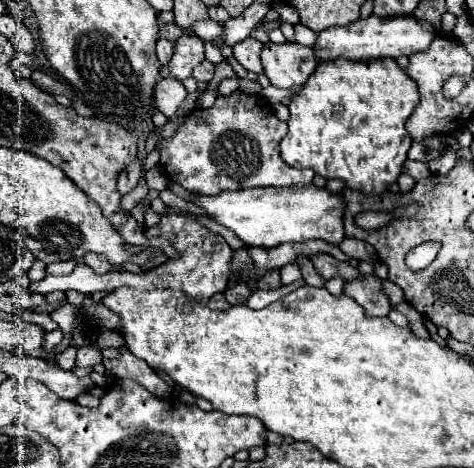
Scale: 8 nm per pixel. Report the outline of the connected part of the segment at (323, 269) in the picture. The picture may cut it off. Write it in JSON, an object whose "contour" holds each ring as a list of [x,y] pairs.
{"contour":[[[321,253],[321,255],[313,255],[311,257],[317,273],[323,277],[323,279],[333,279],[333,277],[341,277],[343,281],[353,281],[353,279],[361,279],[361,273],[351,267],[349,263],[345,261],[337,261],[333,259],[331,255],[327,253]]]}

